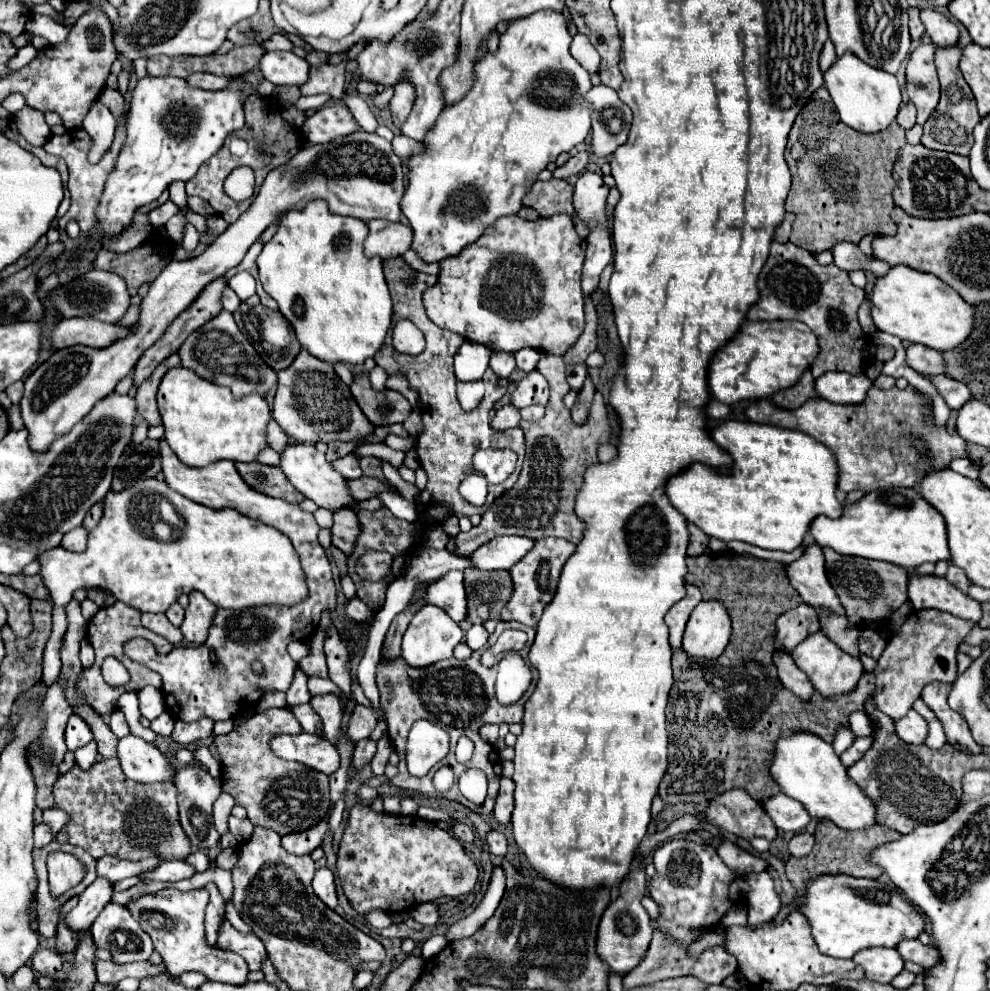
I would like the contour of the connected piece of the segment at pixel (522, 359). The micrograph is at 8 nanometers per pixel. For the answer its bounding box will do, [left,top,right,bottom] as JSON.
[516,348,540,372]

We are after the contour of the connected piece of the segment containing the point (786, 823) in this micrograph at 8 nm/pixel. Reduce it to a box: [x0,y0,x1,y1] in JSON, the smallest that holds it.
[760,794,810,832]

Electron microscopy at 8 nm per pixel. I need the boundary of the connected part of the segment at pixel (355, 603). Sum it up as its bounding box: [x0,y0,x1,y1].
[346,598,372,624]

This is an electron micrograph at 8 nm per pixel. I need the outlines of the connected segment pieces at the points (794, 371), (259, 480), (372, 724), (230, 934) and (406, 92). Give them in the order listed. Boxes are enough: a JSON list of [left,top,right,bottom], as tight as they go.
[[708,322,818,404],[236,462,302,502],[348,704,378,742],[218,920,266,970],[390,78,416,128]]

